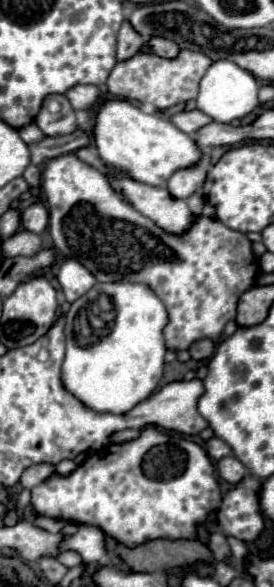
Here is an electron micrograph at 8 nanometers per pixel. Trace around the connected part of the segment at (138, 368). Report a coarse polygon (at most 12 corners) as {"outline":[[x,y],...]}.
{"outline":[[108,283],[114,331],[78,345],[66,319],[62,383],[92,411],[124,415],[162,379],[164,303]]}

